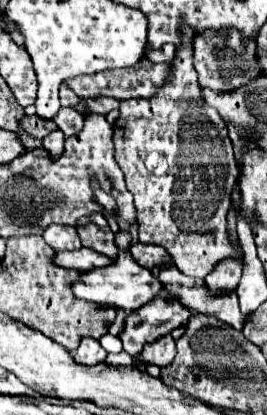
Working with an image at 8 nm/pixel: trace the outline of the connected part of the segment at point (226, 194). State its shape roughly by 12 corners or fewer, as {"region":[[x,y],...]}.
{"region":[[195,31],[159,93],[121,101],[115,159],[139,243],[205,279],[243,263],[227,229],[227,125]]}

